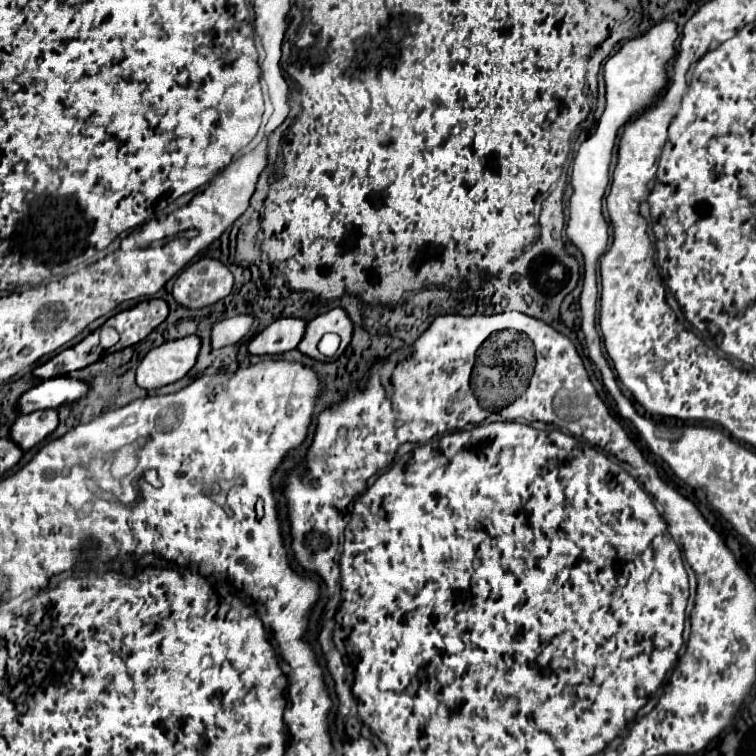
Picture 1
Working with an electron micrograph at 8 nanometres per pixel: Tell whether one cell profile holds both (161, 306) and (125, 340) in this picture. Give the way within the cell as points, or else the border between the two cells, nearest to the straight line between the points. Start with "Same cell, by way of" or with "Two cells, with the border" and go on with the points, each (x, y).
Same cell, by way of (153, 306), (145, 323)

